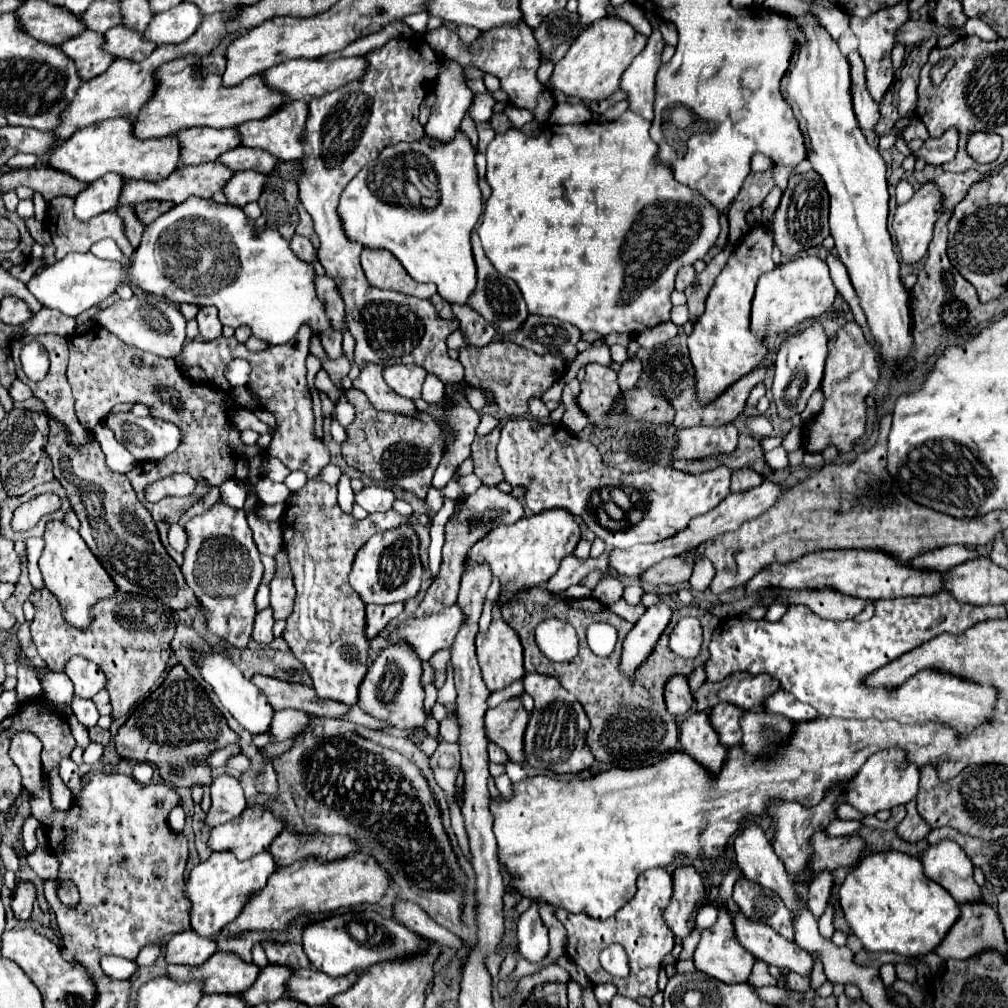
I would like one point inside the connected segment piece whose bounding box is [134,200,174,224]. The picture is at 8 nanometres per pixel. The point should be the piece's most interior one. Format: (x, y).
(147, 211)

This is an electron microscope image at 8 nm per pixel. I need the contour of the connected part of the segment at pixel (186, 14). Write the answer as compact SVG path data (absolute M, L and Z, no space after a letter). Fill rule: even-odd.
M178 4L170 12L162 12L152 18L148 28L142 32L142 38L154 42L156 46L180 44L192 36L202 18L192 4Z

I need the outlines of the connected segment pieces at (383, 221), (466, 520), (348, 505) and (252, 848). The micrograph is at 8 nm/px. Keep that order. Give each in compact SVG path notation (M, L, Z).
M460 132L450 144L434 144L434 140L424 138L414 144L388 146L380 153L379 160L373 163L390 160L390 156L402 156L402 152L422 152L428 156L438 177L440 206L434 208L434 212L414 212L414 208L398 208L398 204L378 200L378 196L374 196L367 187L369 164L342 192L338 212L342 216L344 232L350 240L362 242L366 248L390 250L416 282L434 282L438 286L438 294L448 304L466 304L476 288L476 264L470 246L470 232L482 214L482 194L474 164L476 152L468 136Z
M480 486L472 496L458 502L454 514L446 522L446 544L444 544L444 552L442 552L440 578L432 582L430 590L426 592L422 604L416 610L416 616L428 616L428 614L440 612L442 608L454 604L458 590L460 590L460 578L462 578L462 572L464 572L462 564L466 562L466 554L472 548L472 544L482 540L494 526L514 524L522 516L524 516L524 506L518 502L518 498L498 490L496 486Z
M344 474L338 482L338 504L342 508L342 512L352 514L352 504L354 504L354 492L350 488L350 478Z
M252 806L242 816L214 828L208 838L212 852L232 852L238 860L248 860L266 850L270 840L284 828L282 820L262 806Z

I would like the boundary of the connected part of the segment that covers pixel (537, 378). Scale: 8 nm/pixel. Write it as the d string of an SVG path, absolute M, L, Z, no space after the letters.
M490 342L486 348L464 346L458 350L458 360L464 366L464 380L480 390L486 390L494 396L498 408L508 416L524 416L528 412L528 400L540 398L558 378L564 374L564 362L556 356L544 354L538 356L532 350L526 350L514 342Z

